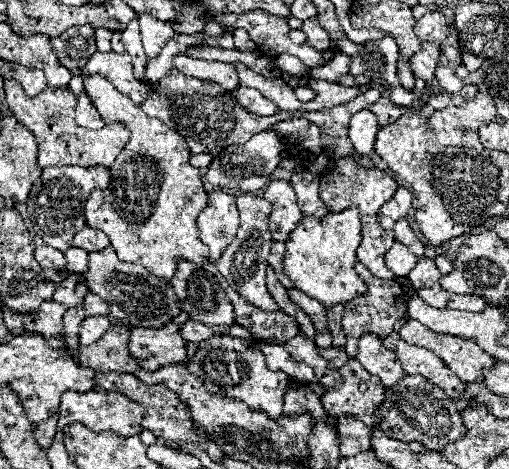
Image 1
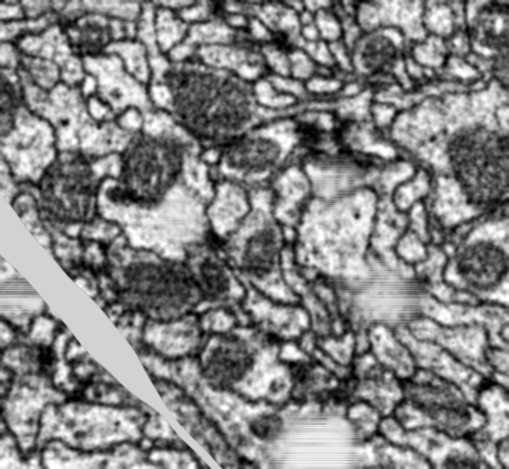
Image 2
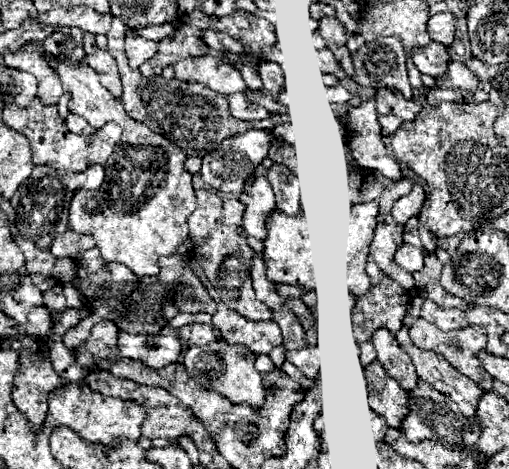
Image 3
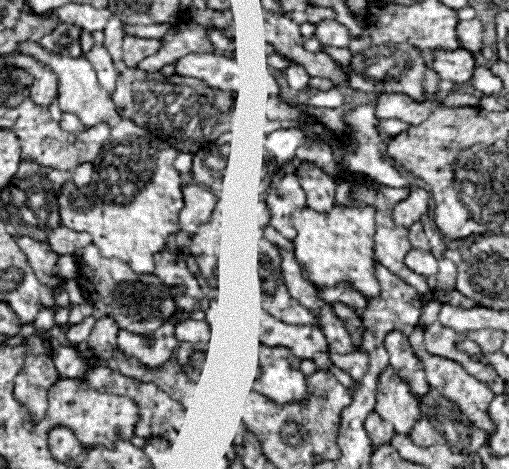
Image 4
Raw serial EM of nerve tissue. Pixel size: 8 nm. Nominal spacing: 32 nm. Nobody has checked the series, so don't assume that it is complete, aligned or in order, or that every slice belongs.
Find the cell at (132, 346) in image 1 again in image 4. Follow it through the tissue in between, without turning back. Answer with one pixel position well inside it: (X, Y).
(157, 348)

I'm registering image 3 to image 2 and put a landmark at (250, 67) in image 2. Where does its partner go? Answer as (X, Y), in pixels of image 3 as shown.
(221, 80)

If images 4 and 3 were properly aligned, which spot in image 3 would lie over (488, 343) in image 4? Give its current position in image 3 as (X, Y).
(472, 339)

